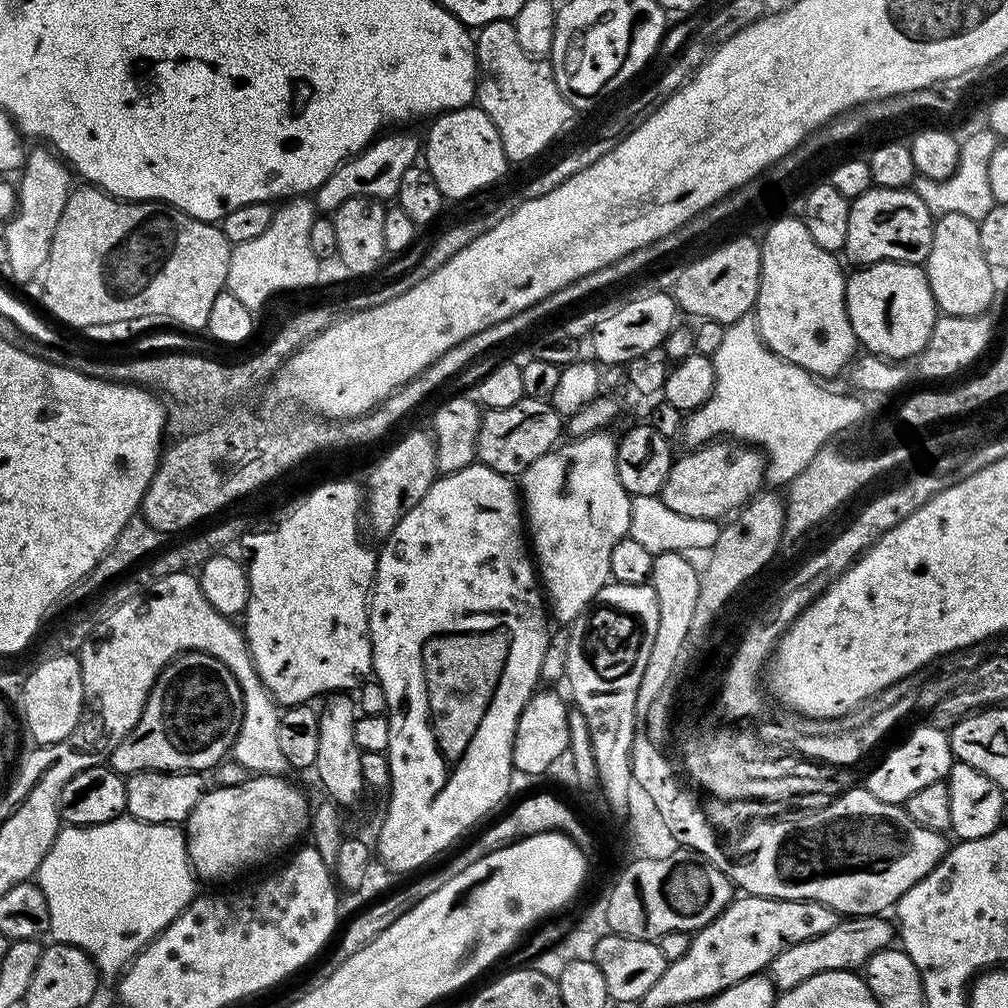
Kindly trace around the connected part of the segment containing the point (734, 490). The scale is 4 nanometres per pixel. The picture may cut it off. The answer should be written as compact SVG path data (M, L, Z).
M709 442L693 447L685 456L677 455L658 494L660 500L670 510L686 514L686 518L714 521L719 521L727 512L732 514L744 508L761 491L766 460L755 447L740 446L737 452L732 452L731 446L728 442Z

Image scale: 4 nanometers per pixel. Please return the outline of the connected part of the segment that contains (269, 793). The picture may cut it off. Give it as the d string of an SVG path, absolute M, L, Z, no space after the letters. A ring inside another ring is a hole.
M256 774L241 785L229 788L216 786L205 791L198 806L191 811L184 824L189 863L192 865L193 873L201 881L228 880L231 876L262 863L267 856L272 856L283 848L291 849L297 843L295 840L303 832L305 835L309 831L310 804L308 808L308 800L298 785L284 779L288 778L280 774Z

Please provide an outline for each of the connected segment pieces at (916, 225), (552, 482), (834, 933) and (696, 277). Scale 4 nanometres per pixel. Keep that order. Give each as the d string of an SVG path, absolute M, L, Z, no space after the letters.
M873 186L850 203L850 222L846 229L843 255L849 256L856 266L877 264L883 260L923 265L930 254L933 223L934 215L911 187L877 188Z
M608 430L591 432L569 439L569 444L561 443L552 451L542 454L542 458L531 464L518 480L522 489L522 504L526 509L526 524L530 529L530 544L542 577L542 588L546 593L551 615L556 615L560 619L559 623L564 626L571 625L578 614L586 610L594 594L598 594L598 590L609 583L610 550L614 550L619 540L628 536L632 497L624 489L622 482L618 482L617 437L610 433Z
M853 916L841 919L834 930L818 934L806 942L788 944L768 963L766 969L777 993L794 990L806 978L814 978L819 972L842 972L856 970L868 961L878 950L889 947L894 940L894 924L891 919L879 916Z
M736 236L681 270L674 299L681 313L689 312L700 320L713 320L727 326L755 309L759 289L760 245L757 237Z

